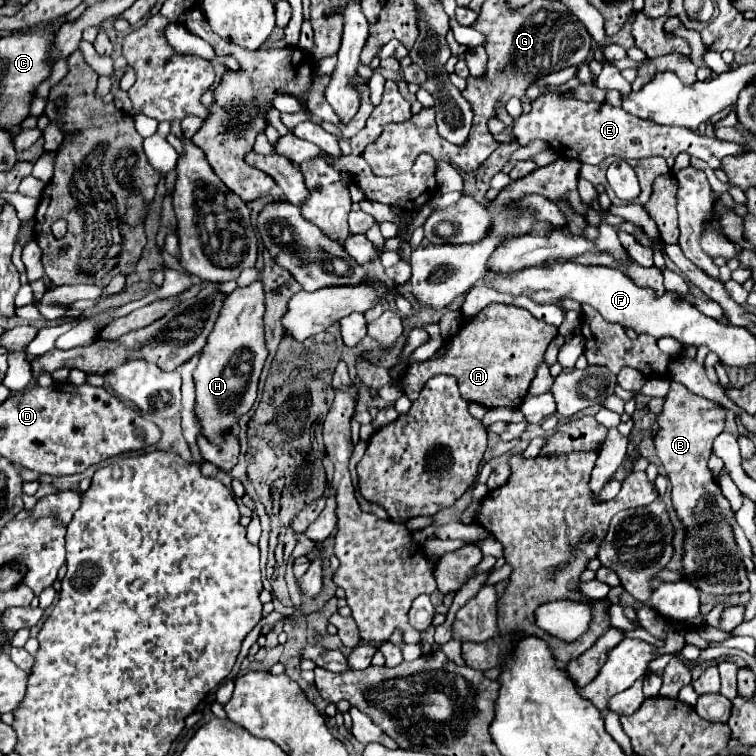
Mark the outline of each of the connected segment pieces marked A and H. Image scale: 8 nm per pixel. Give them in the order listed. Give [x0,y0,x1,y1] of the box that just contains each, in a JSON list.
[[400,304,558,408],[194,282,268,442]]

